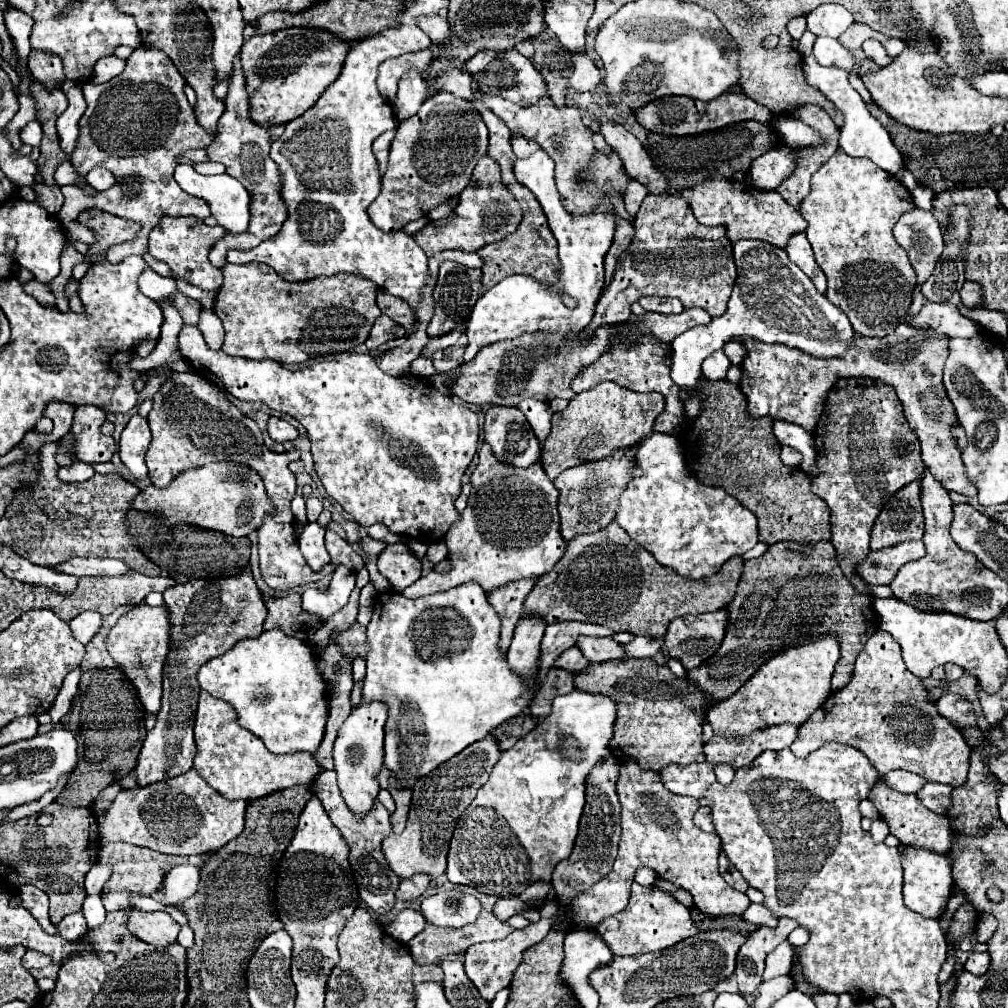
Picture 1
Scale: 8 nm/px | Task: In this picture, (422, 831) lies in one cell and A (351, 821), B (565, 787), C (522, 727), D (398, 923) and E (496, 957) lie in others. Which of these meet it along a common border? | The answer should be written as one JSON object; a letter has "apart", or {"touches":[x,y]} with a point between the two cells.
{"A":{"touches":[386,859]},"B":{"touches":[488,775]},"C":{"touches":[498,740]},"D":"apart","E":"apart"}

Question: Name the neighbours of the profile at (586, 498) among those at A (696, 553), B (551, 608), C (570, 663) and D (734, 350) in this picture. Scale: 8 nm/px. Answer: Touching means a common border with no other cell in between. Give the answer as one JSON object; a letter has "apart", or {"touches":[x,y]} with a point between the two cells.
{"A":{"touches":[618,498]},"B":{"touches":[590,532]},"C":"apart","D":"apart"}

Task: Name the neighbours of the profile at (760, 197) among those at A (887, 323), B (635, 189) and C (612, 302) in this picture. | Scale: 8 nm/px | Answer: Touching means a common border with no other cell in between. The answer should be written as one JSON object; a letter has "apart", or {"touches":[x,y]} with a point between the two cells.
{"A":{"touches":[804,220]},"B":"apart","C":{"touches":[704,223]}}

